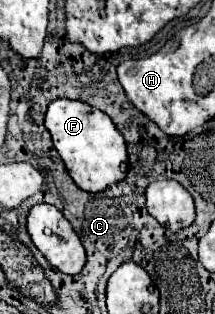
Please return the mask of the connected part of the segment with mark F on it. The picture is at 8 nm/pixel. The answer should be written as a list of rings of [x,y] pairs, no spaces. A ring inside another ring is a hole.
[[[59,98],[49,104],[45,114],[45,126],[53,138],[53,146],[67,166],[73,182],[85,192],[103,192],[109,184],[121,182],[125,172],[121,164],[127,164],[127,144],[117,126],[101,110],[81,102]]]

